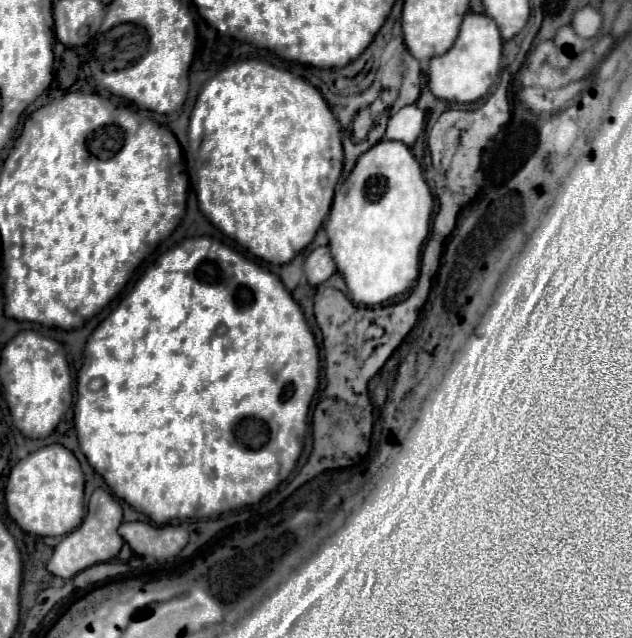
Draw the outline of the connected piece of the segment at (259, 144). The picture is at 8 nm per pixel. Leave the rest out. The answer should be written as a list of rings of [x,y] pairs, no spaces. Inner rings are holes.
[[[247,59],[230,64],[219,71],[210,82],[204,84],[202,92],[196,98],[194,110],[200,110],[200,122],[204,124],[204,142],[198,152],[198,204],[202,214],[226,236],[230,236],[234,242],[250,250],[254,256],[270,262],[270,264],[288,264],[302,248],[306,248],[316,232],[320,230],[334,198],[334,188],[342,176],[342,162],[344,162],[344,150],[342,150],[342,136],[340,136],[340,124],[334,118],[332,110],[328,108],[322,94],[306,79],[297,76],[289,69],[272,65],[268,62]]]

